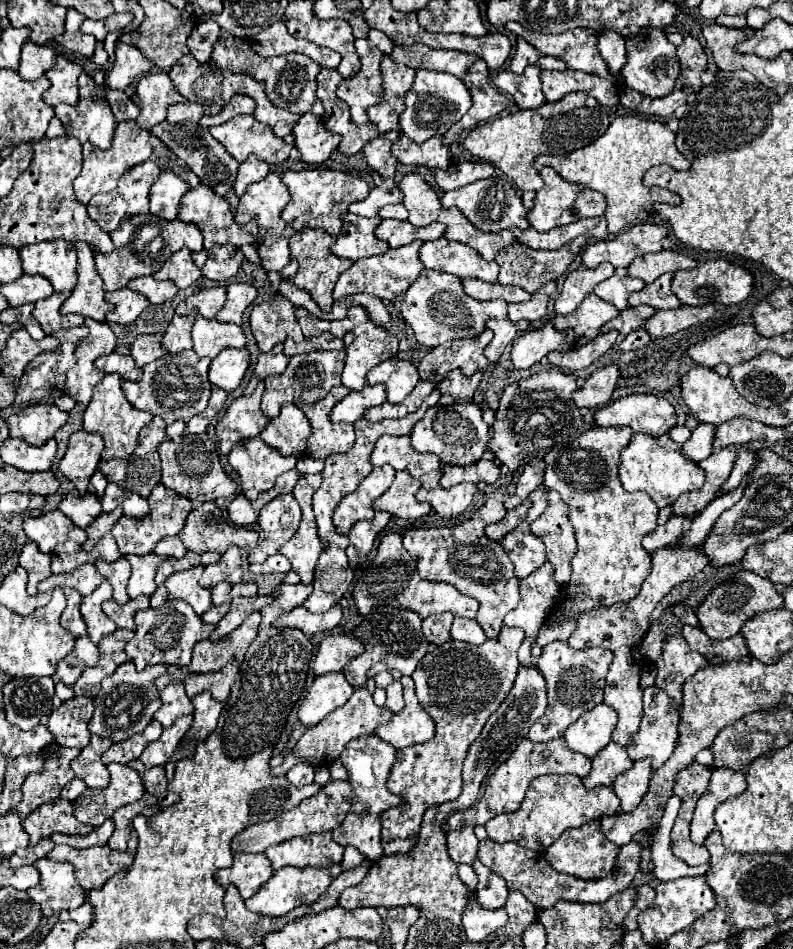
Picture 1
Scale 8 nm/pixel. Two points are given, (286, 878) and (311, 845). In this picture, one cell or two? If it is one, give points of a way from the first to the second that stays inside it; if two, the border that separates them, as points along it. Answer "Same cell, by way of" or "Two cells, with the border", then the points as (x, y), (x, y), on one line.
Two cells, with the border (275, 871), (280, 871), (285, 867), (294, 867), (298, 870), (307, 870), (308, 868), (323, 870), (324, 868), (332, 867), (332, 864), (339, 864)

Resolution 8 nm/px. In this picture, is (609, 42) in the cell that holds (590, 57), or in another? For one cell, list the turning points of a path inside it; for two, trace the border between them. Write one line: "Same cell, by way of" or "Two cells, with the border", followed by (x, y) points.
Two cells, with the border (599, 33), (598, 52), (600, 52), (600, 56), (608, 65), (611, 75), (617, 77), (617, 79), (619, 79), (619, 81), (622, 83)

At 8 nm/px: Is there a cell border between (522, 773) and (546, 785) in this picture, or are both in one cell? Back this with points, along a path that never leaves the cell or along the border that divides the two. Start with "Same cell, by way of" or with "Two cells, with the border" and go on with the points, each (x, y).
Two cells, with the border (485, 826), (500, 814), (507, 814), (518, 810), (524, 801), (528, 788), (531, 788), (532, 780), (538, 776), (573, 774), (582, 779)

